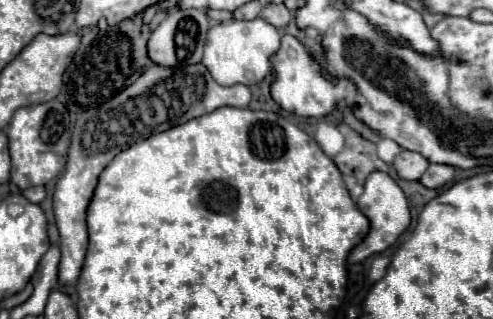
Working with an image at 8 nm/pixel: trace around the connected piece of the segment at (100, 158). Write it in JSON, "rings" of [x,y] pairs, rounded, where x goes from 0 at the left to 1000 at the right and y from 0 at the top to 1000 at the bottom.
{"rings":[[[410,197],[373,204],[373,210],[329,210],[308,204],[268,273],[243,285],[243,298],[207,323],[195,342],[170,348],[150,392],[138,511],[126,555],[114,574],[110,599],[110,674],[122,724],[122,912],[138,912],[142,925],[154,912],[154,881],[170,824],[174,774],[178,774],[178,724],[174,724],[174,655],[187,630],[191,592],[199,580],[199,555],[211,524],[260,455],[300,436],[304,423],[329,417],[357,392],[377,386],[381,373],[418,361],[442,335],[503,335],[507,279],[499,266],[442,266],[422,216]]]}

